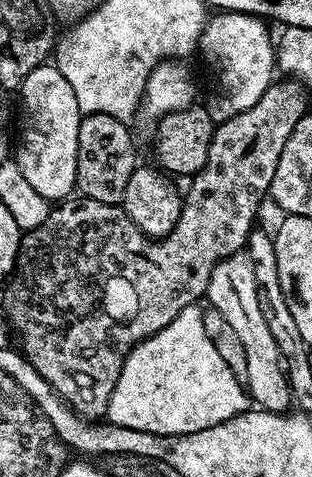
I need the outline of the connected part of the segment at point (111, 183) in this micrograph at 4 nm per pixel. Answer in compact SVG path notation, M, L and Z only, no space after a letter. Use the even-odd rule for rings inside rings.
M85 114L81 117L77 140L77 174L75 189L83 197L102 204L119 206L123 203L126 184L135 172L136 146L132 143L129 123L105 114Z

